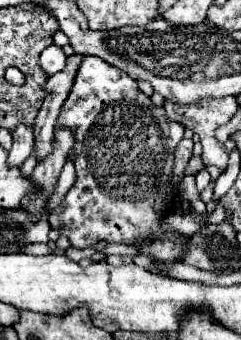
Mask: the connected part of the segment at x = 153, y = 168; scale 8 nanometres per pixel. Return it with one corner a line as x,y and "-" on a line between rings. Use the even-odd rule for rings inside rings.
95,55
83,57
79,71
75,75
73,89
65,99
57,119
59,125
65,125
71,131
75,131
75,147
71,149
69,157
75,159
77,179
69,189
69,193
65,195
65,199
61,201
61,205
49,213
49,223
53,229
63,233
69,239
69,243
77,249
85,249
89,245
95,245
99,239
105,239
109,243
139,245
145,255
163,263
173,263
179,259
179,255
185,249
185,237
181,233
167,231
165,235
149,243
141,243
141,241
157,231
161,219
167,213
161,211
161,205
165,197
165,187
169,185
171,171
173,171
173,151
183,137
183,125
171,121
165,115
163,107
139,109
135,105
139,93
141,91
137,87
137,81
133,81
121,69
111,67
107,61
-
107,109
111,109
111,115
105,115

